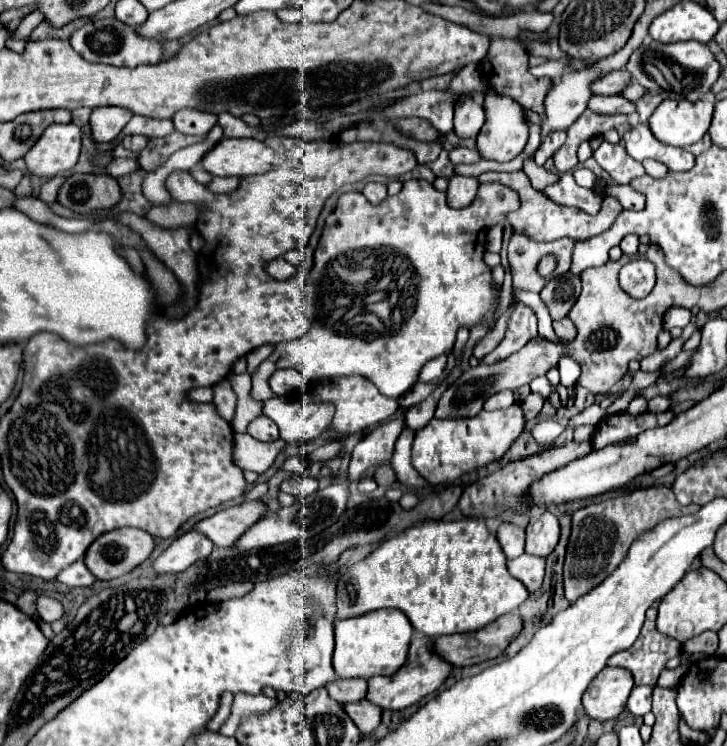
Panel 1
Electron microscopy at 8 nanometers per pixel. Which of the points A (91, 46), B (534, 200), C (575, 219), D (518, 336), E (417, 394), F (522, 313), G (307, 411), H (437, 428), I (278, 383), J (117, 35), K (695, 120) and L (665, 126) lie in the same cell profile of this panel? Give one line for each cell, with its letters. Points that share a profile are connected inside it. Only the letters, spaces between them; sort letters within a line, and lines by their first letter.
A J
B C
D F
E
G
H
I
K L

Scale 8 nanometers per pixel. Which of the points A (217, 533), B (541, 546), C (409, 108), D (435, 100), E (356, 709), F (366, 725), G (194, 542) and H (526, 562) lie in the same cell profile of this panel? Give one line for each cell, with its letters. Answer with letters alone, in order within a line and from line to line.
A
B
C D
E F
G
H

